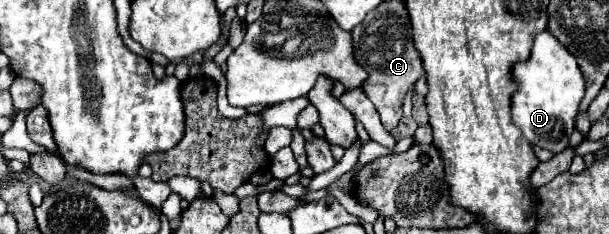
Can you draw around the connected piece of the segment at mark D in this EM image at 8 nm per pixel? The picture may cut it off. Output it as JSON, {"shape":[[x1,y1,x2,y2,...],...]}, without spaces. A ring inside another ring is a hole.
{"shape":[[543,30,533,40,531,56,513,66,511,82,517,86,511,94,513,124,531,144,547,148,553,154,565,150,569,136,575,130,577,106,585,94,585,80,577,60,561,46,557,38]]}

